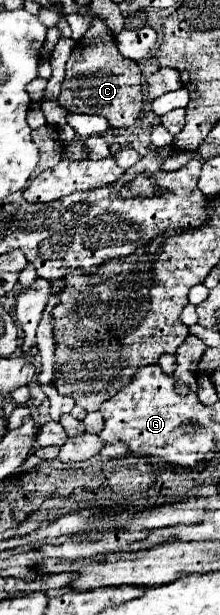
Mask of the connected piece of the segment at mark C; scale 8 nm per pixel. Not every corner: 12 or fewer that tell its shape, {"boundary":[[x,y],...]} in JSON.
{"boundary":[[101,17],[73,47],[57,103],[131,127],[141,69]]}

